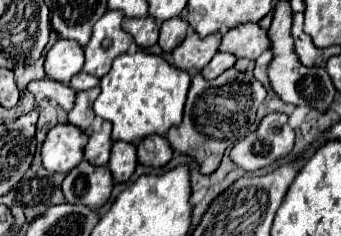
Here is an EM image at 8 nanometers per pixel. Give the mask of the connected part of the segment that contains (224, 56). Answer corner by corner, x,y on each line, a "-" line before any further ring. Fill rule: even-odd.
216,53
212,57
212,61
200,71
200,75
204,79
216,79
220,73
224,73
226,69
230,69
232,65
234,65
232,63
232,55
228,55
228,53

